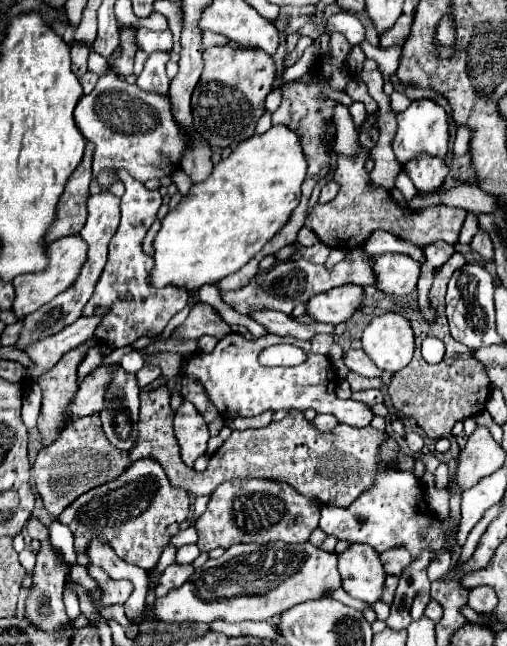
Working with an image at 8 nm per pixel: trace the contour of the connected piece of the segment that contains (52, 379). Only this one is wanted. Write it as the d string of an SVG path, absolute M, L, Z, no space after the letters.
M88 339L76 349L64 353L54 369L38 379L42 389L42 411L38 417L38 429L42 437L42 445L50 445L62 431L58 431L58 423L62 423L62 407L70 403L70 395L78 391L78 365L84 361L90 347L96 345L96 339Z

